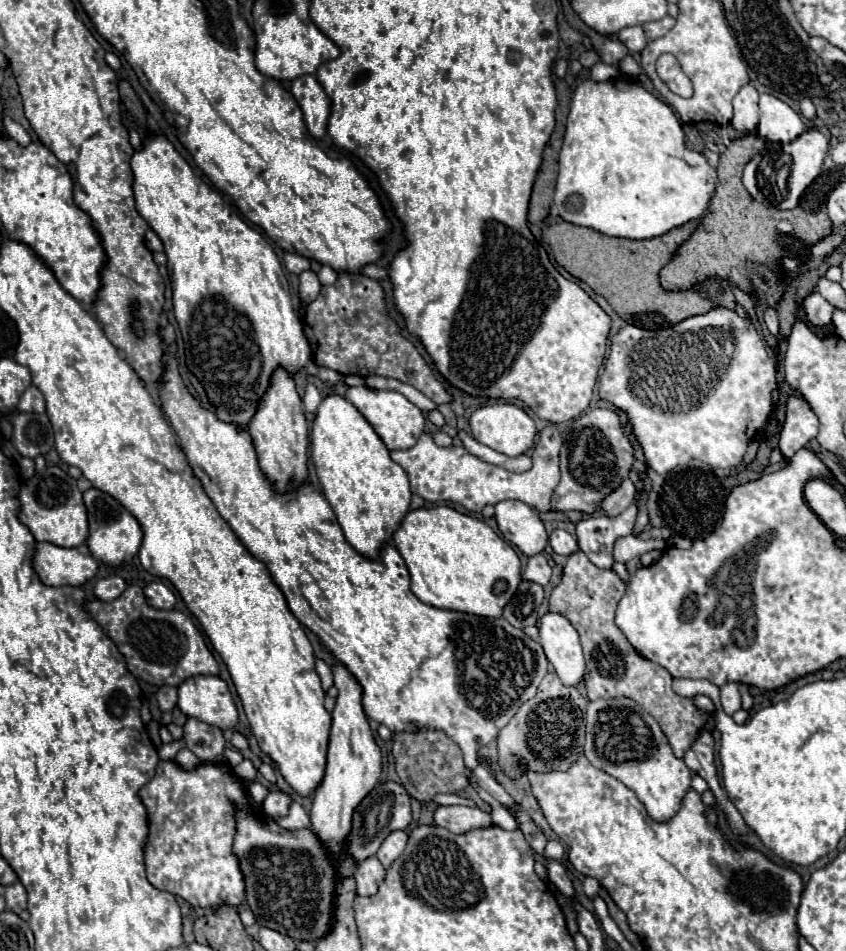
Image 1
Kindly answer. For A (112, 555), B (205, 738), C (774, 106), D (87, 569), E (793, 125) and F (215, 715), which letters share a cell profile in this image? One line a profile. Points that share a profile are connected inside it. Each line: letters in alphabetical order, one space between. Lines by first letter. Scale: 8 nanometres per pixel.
A
B
C E
D
F

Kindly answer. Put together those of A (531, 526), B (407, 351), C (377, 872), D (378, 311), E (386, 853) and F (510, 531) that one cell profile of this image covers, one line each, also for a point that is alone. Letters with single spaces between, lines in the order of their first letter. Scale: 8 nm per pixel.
A F
B D
C
E

